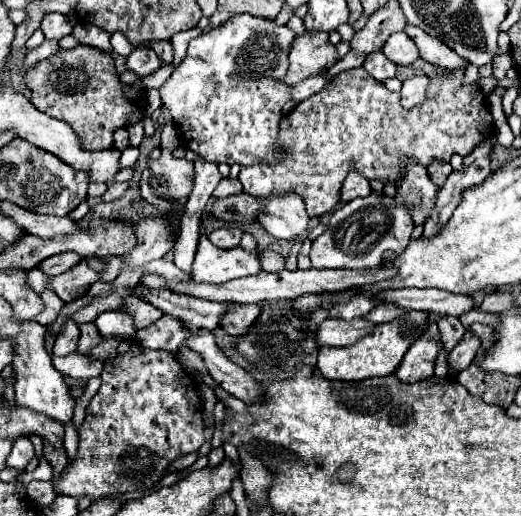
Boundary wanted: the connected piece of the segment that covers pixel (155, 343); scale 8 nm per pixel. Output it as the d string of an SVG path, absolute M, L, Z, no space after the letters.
M163 315L149 327L137 331L139 345L149 349L167 349L177 355L177 347L185 341L185 323L175 315Z

